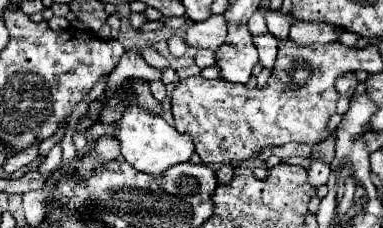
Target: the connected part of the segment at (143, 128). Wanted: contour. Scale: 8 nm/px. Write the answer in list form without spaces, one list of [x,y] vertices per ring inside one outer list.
[[[127,106],[125,112],[121,114],[121,118],[111,124],[113,126],[113,136],[121,142],[121,154],[123,158],[139,172],[147,172],[153,176],[163,174],[167,168],[181,164],[181,162],[189,162],[193,156],[193,140],[191,136],[185,136],[181,132],[177,132],[173,126],[169,126],[161,116],[151,114],[147,110],[143,110],[141,106]]]

